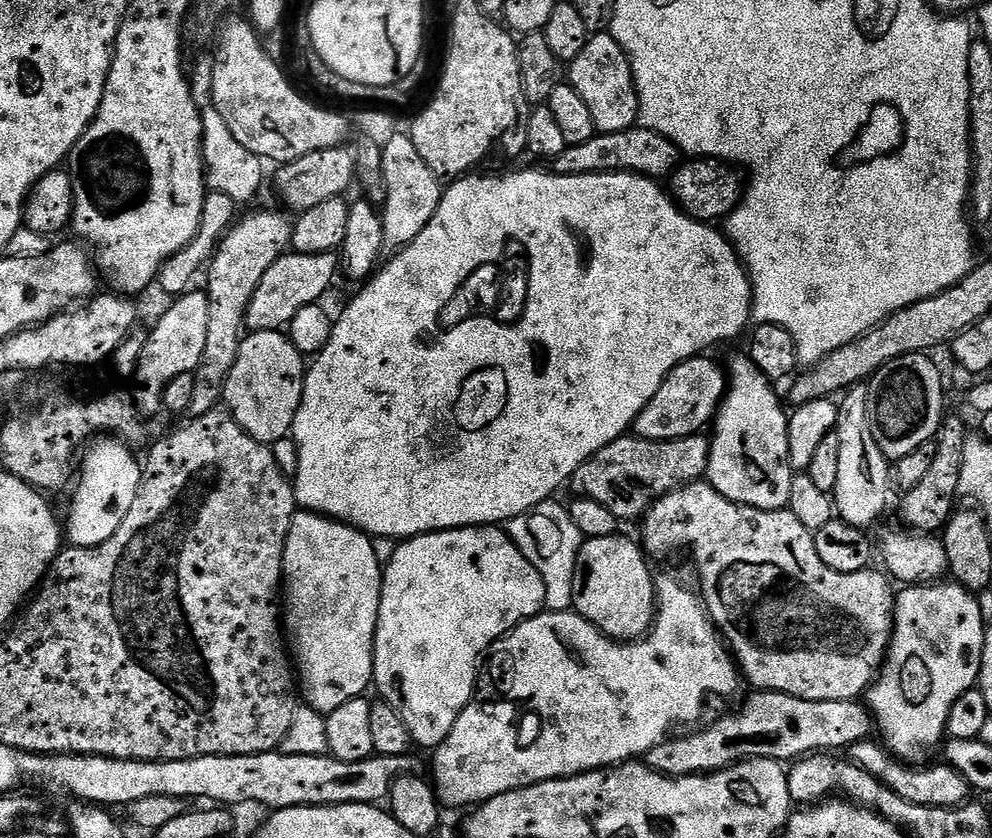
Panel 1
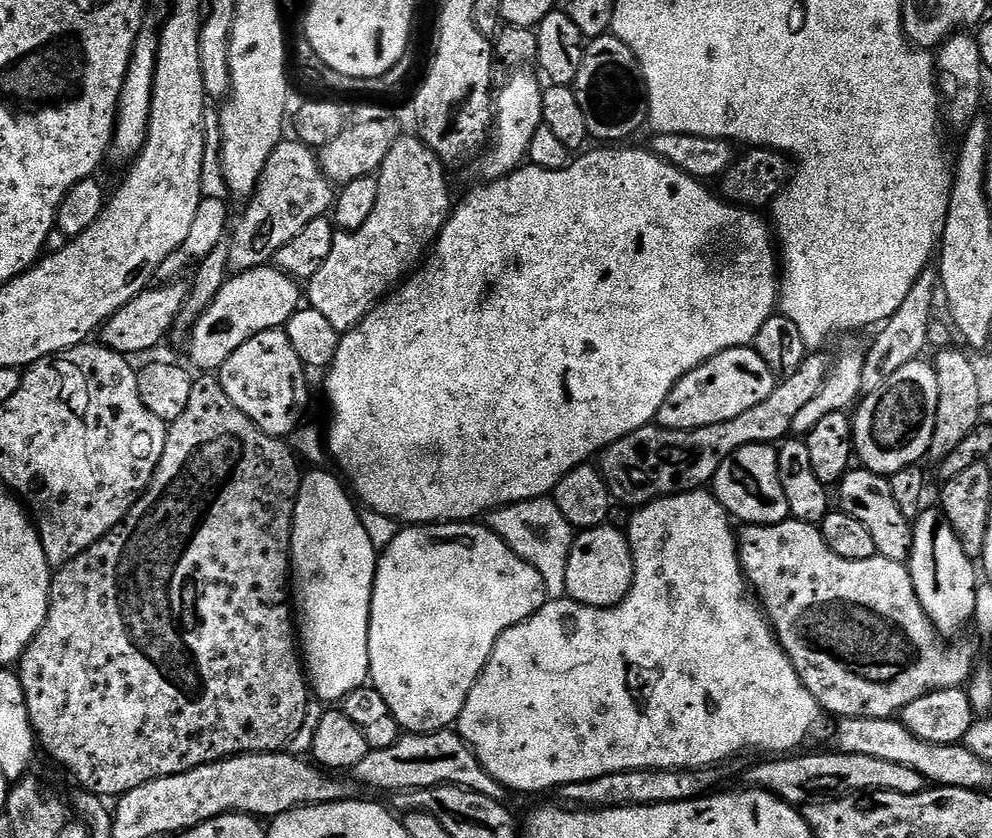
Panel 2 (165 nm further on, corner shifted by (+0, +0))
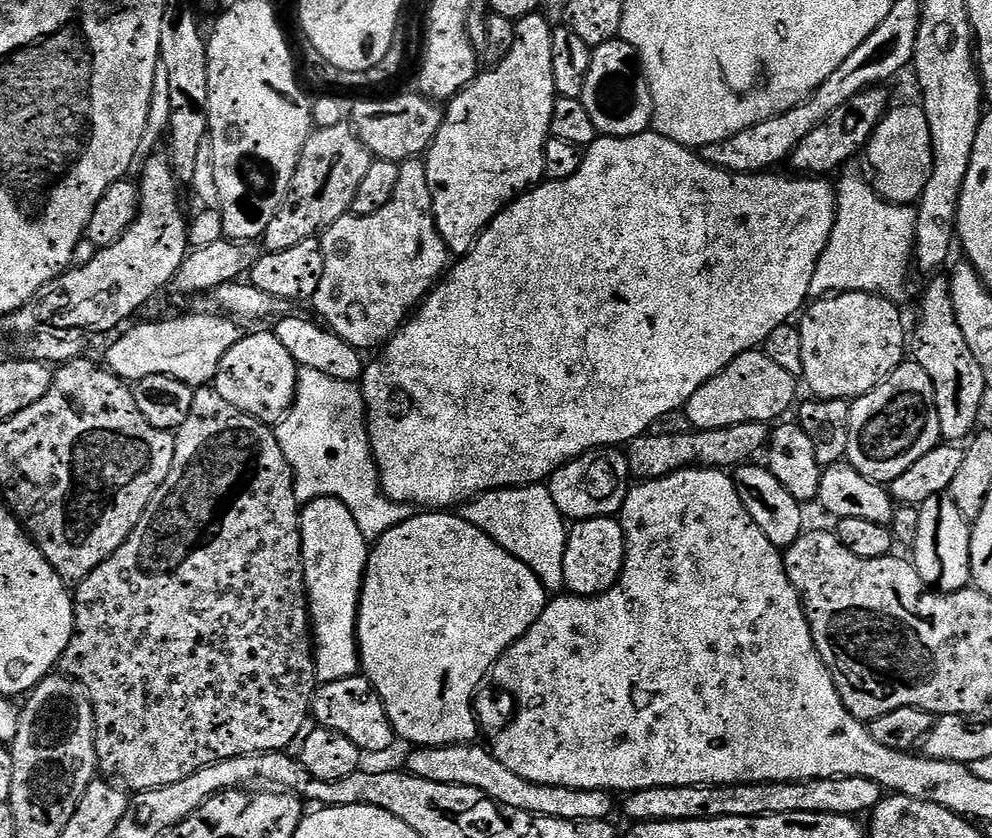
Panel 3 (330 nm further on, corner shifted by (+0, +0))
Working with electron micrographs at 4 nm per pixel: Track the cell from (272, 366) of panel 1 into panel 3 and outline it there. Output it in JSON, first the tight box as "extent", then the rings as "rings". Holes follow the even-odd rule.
{"extent":[214,331,297,426],"rings":[[[275,331],[256,332],[253,336],[244,334],[228,351],[226,358],[222,358],[214,387],[222,398],[226,398],[226,402],[230,402],[230,406],[238,406],[238,410],[250,414],[255,420],[275,426],[292,409],[297,371],[294,358],[290,358],[286,346],[278,342]]]}

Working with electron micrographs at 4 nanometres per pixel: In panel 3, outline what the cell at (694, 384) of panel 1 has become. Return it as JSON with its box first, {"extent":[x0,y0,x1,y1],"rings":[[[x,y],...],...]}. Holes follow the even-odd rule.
{"extent":[683,350,797,432],"rings":[[[763,350],[744,352],[726,370],[714,374],[707,380],[684,405],[683,411],[688,415],[693,429],[705,432],[738,426],[742,422],[751,424],[767,424],[779,421],[780,416],[796,400],[797,377],[786,374],[770,358],[766,358]]]}

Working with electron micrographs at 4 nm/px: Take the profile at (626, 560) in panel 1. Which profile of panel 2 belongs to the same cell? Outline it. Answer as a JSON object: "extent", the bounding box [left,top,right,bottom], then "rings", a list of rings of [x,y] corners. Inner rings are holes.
{"extent":[566,526,634,608],"rings":[[[613,526],[585,528],[572,541],[570,558],[566,562],[566,596],[569,600],[577,600],[580,604],[595,608],[612,608],[620,604],[632,588],[634,578],[634,558],[628,545],[628,537]]]}

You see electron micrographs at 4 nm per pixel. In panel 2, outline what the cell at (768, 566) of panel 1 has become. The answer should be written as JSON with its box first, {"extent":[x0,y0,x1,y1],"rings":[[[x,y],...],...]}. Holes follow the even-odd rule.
{"extent":[738,518,976,718],"rings":[[[791,518],[777,524],[750,524],[741,527],[738,532],[738,543],[740,545],[740,564],[744,568],[745,580],[748,581],[764,615],[768,617],[772,631],[776,633],[782,650],[786,650],[786,654],[794,662],[794,670],[798,670],[806,690],[810,690],[810,694],[814,694],[814,698],[825,713],[833,712],[836,718],[846,716],[892,718],[903,713],[904,707],[910,702],[914,702],[914,698],[922,698],[922,694],[930,694],[934,690],[946,690],[947,688],[964,688],[967,685],[967,680],[971,678],[972,671],[976,668],[976,644],[972,640],[960,639],[952,642],[957,642],[957,644],[952,644],[949,648],[940,644],[944,643],[940,633],[930,622],[926,610],[922,610],[922,602],[918,602],[918,594],[914,590],[914,582],[908,572],[907,563],[899,564],[879,554],[865,560],[838,558],[838,554],[834,554],[834,550],[830,550],[830,546],[826,546],[826,538],[822,538],[817,525]]]}

